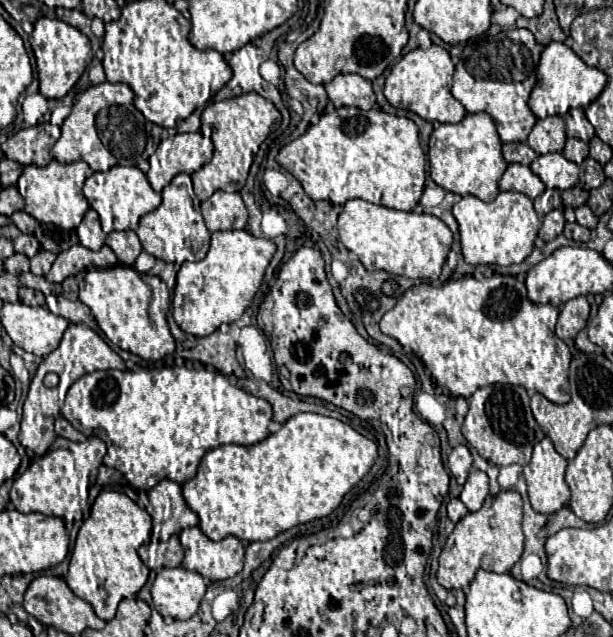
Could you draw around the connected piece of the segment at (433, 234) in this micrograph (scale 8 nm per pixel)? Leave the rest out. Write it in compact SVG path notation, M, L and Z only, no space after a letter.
M352 199L344 205L338 217L338 235L342 245L352 251L368 271L382 269L390 275L410 279L438 279L452 245L452 233L438 217L394 211L362 199Z

